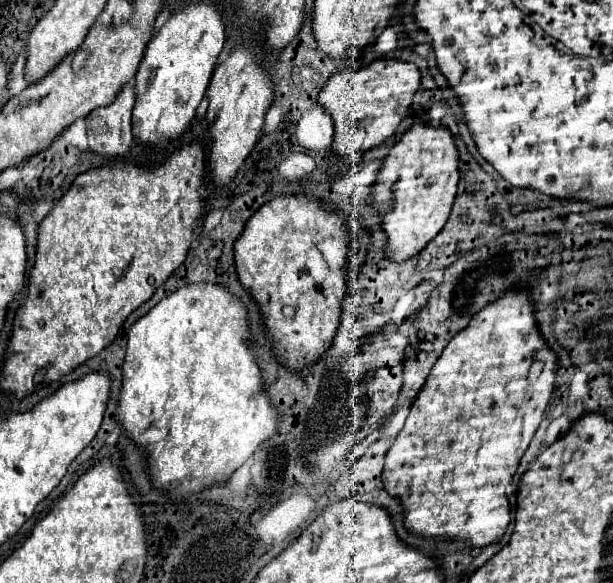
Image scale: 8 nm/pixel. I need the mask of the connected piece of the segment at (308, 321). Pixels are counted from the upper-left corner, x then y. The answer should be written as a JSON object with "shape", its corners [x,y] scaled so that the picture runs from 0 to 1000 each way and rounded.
{"shape":[[[452,336],[406,374],[400,395],[383,415],[383,463],[390,484],[423,521],[429,552],[445,587],[445,611],[458,628],[468,628],[468,635],[511,628],[537,600],[550,569],[556,511],[563,511],[563,470],[573,456],[566,453],[543,467],[520,432],[517,415],[533,408],[533,391],[553,391],[556,377],[563,377],[560,367],[530,360],[517,343],[501,336]]]}

